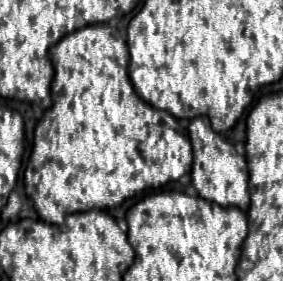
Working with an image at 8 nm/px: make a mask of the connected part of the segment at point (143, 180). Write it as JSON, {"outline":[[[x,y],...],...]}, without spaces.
{"outline":[[[90,24],[90,26],[84,26],[80,30],[74,30],[70,34],[66,34],[62,40],[58,40],[50,52],[48,52],[52,64],[54,64],[54,80],[52,80],[52,108],[48,108],[42,116],[42,120],[38,122],[36,130],[34,130],[34,148],[32,148],[32,154],[28,158],[28,164],[26,164],[26,170],[24,170],[24,188],[26,188],[26,194],[32,198],[34,202],[34,208],[36,212],[40,214],[40,218],[48,224],[58,224],[62,226],[64,224],[64,218],[68,214],[74,214],[74,212],[86,212],[86,210],[92,210],[92,208],[114,208],[118,204],[122,204],[126,198],[138,194],[138,192],[144,192],[148,188],[160,188],[164,186],[166,182],[170,180],[178,180],[180,176],[188,174],[190,172],[190,166],[192,166],[192,146],[190,146],[190,138],[188,138],[188,132],[186,128],[182,128],[182,124],[170,116],[168,112],[162,112],[150,104],[146,104],[136,92],[134,92],[134,86],[128,78],[128,46],[126,42],[122,40],[122,36],[118,34],[118,30],[110,24]]]}

